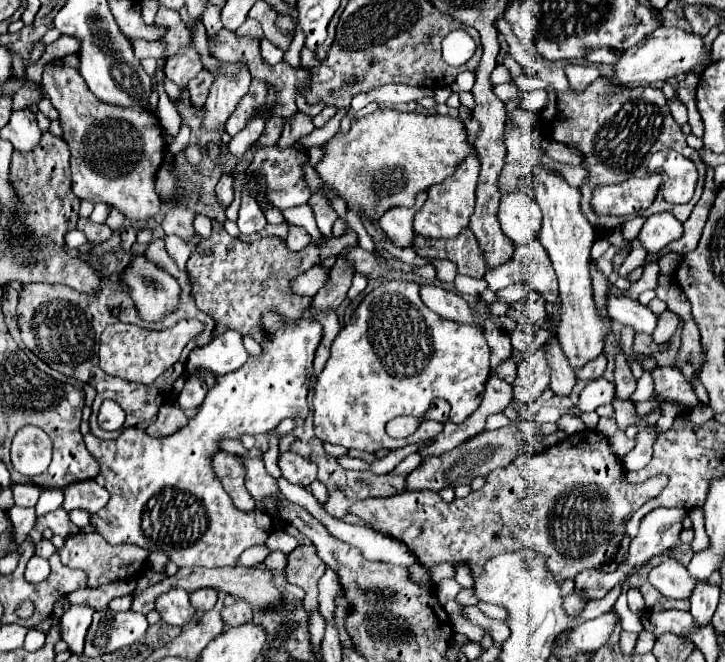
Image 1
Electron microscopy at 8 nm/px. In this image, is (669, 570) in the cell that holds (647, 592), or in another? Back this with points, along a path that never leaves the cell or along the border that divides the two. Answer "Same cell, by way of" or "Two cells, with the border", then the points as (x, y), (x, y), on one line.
Two cells, with the border (649, 585), (654, 586), (662, 595), (665, 595), (667, 598), (677, 600), (689, 600)

